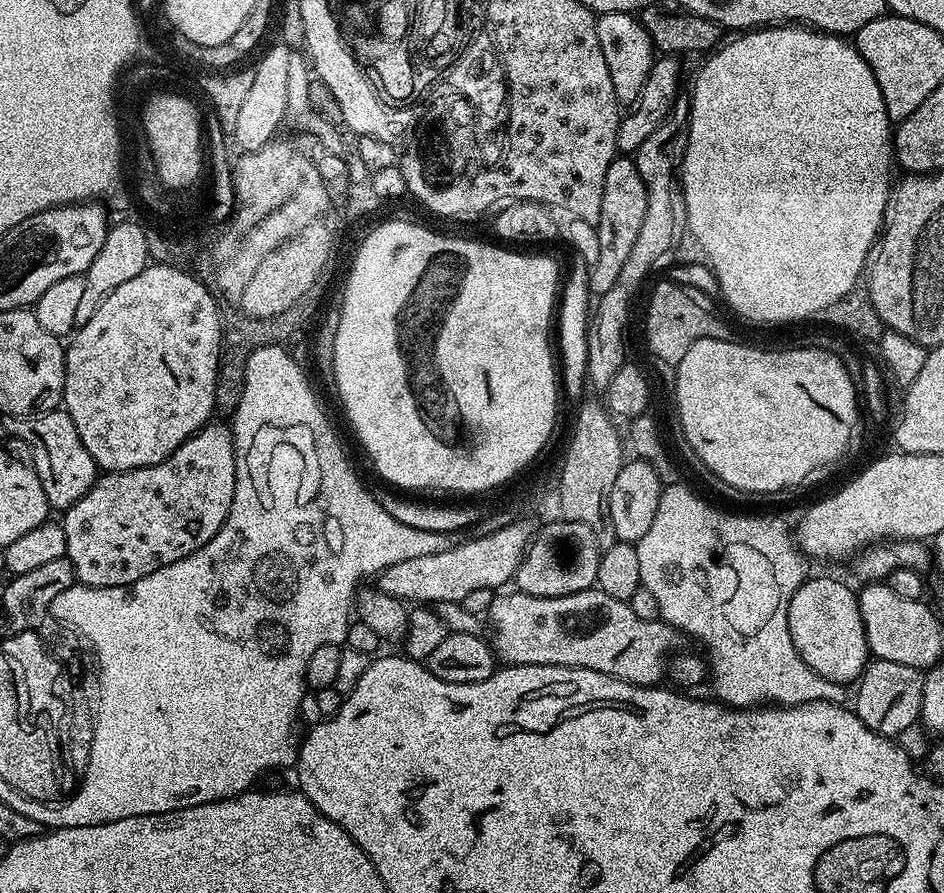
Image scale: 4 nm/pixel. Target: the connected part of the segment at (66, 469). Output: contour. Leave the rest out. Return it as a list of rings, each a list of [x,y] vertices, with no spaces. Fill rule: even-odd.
[[[57,410],[35,416],[6,416],[2,423],[9,437],[22,441],[32,450],[34,470],[38,470],[42,490],[46,490],[49,509],[67,510],[92,489],[98,479],[98,469],[94,458],[90,458],[90,450],[82,446],[82,438],[78,438],[78,430],[67,412]]]

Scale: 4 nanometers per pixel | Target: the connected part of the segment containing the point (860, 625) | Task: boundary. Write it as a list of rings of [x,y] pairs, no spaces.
[[[814,576],[805,579],[794,598],[790,598],[790,638],[802,662],[806,662],[810,670],[814,670],[831,684],[848,686],[859,681],[860,675],[870,663],[860,602],[857,593],[851,592],[842,581],[835,580],[832,576]]]

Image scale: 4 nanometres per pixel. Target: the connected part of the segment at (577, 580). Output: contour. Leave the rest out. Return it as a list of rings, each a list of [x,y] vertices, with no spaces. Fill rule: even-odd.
[[[563,518],[543,525],[544,529],[533,535],[526,554],[518,566],[514,584],[521,592],[538,598],[562,598],[566,594],[578,594],[580,590],[595,585],[602,546],[582,522],[570,522]]]

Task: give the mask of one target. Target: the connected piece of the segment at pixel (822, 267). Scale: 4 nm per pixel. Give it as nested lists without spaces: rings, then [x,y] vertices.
[[[764,26],[737,36],[740,36],[737,40],[725,43],[705,59],[709,60],[697,74],[696,85],[690,91],[688,145],[684,147],[682,161],[686,214],[692,213],[692,227],[716,263],[714,280],[720,283],[725,302],[748,320],[757,320],[760,324],[788,324],[791,320],[820,314],[826,306],[857,287],[864,265],[868,263],[868,252],[880,235],[888,195],[894,187],[894,124],[886,114],[878,78],[874,78],[868,63],[847,39],[804,26]]]

